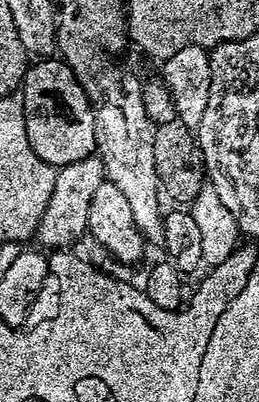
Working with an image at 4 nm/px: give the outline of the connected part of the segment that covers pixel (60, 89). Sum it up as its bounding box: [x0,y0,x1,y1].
[22,66,96,169]

